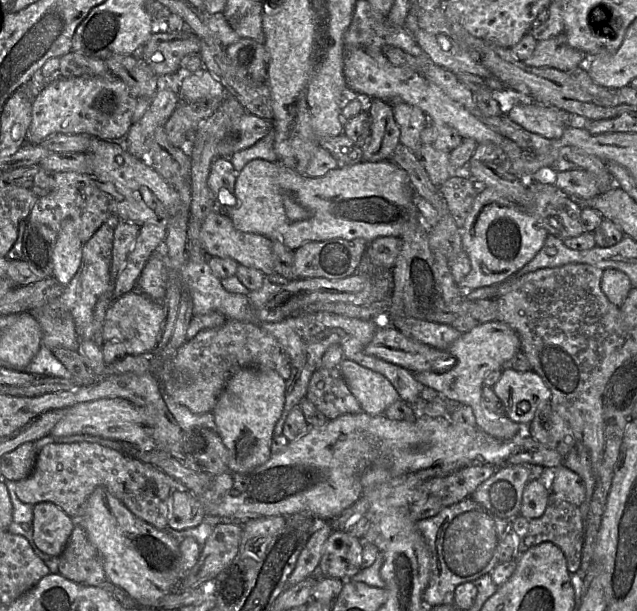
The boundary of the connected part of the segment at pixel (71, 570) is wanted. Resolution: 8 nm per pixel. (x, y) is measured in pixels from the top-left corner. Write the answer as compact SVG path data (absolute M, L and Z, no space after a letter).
M76 520L71 536L58 557L58 573L73 582L85 584L98 554L85 529Z

